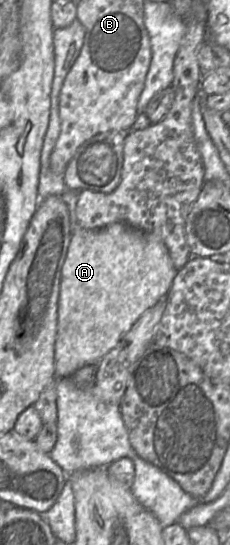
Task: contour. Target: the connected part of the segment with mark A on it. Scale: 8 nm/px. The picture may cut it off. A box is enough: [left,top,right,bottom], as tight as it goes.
[54,222,177,377]

